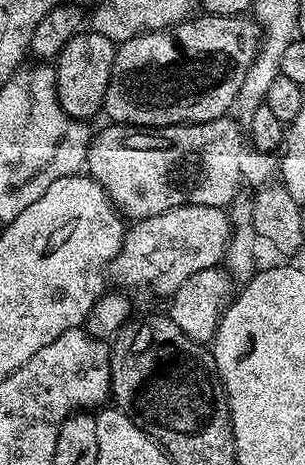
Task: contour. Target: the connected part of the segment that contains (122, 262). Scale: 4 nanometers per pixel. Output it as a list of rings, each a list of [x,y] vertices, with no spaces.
[[[184,204],[130,225],[120,253],[111,266],[127,283],[150,288],[169,298],[183,286],[183,282],[187,282],[187,278],[191,278],[191,274],[217,268],[222,263],[230,235],[229,213],[225,208]]]

